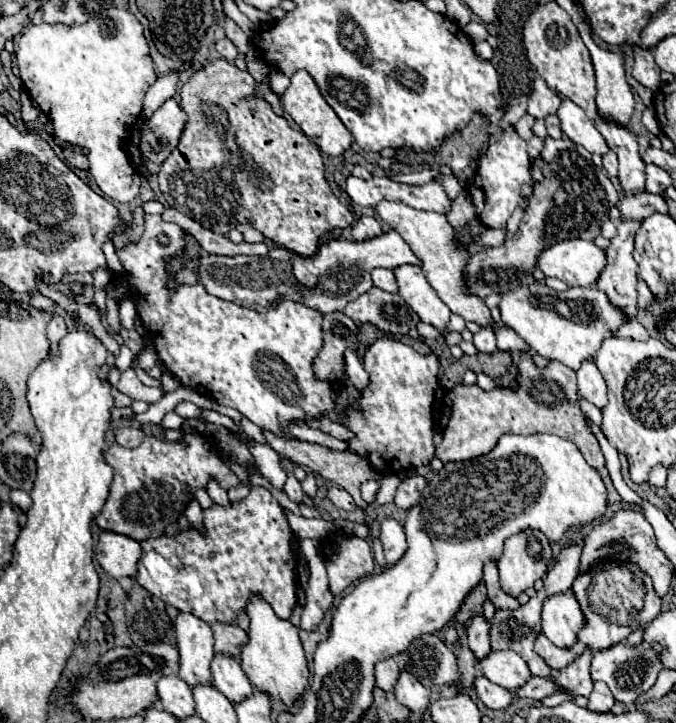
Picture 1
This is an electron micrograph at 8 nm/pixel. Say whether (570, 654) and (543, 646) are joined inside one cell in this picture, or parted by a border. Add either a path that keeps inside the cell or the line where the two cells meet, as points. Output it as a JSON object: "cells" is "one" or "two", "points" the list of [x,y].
{"cells":"one","points":[[569,655]]}

